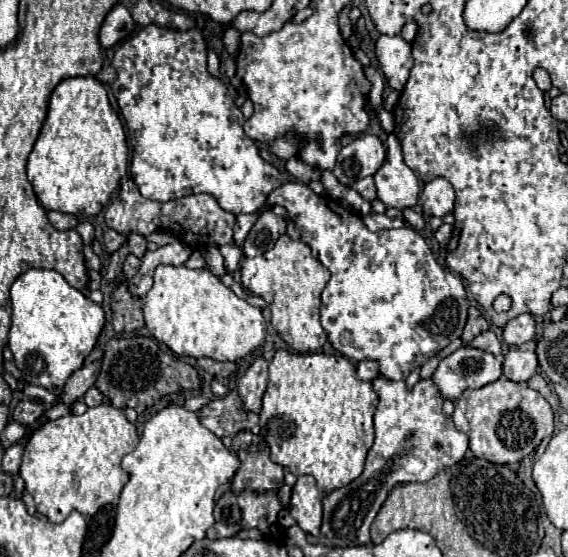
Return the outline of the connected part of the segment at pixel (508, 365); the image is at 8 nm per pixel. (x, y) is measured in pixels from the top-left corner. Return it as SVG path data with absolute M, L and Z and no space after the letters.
M511 348L503 360L503 374L513 382L527 382L539 370L537 354L527 348Z

